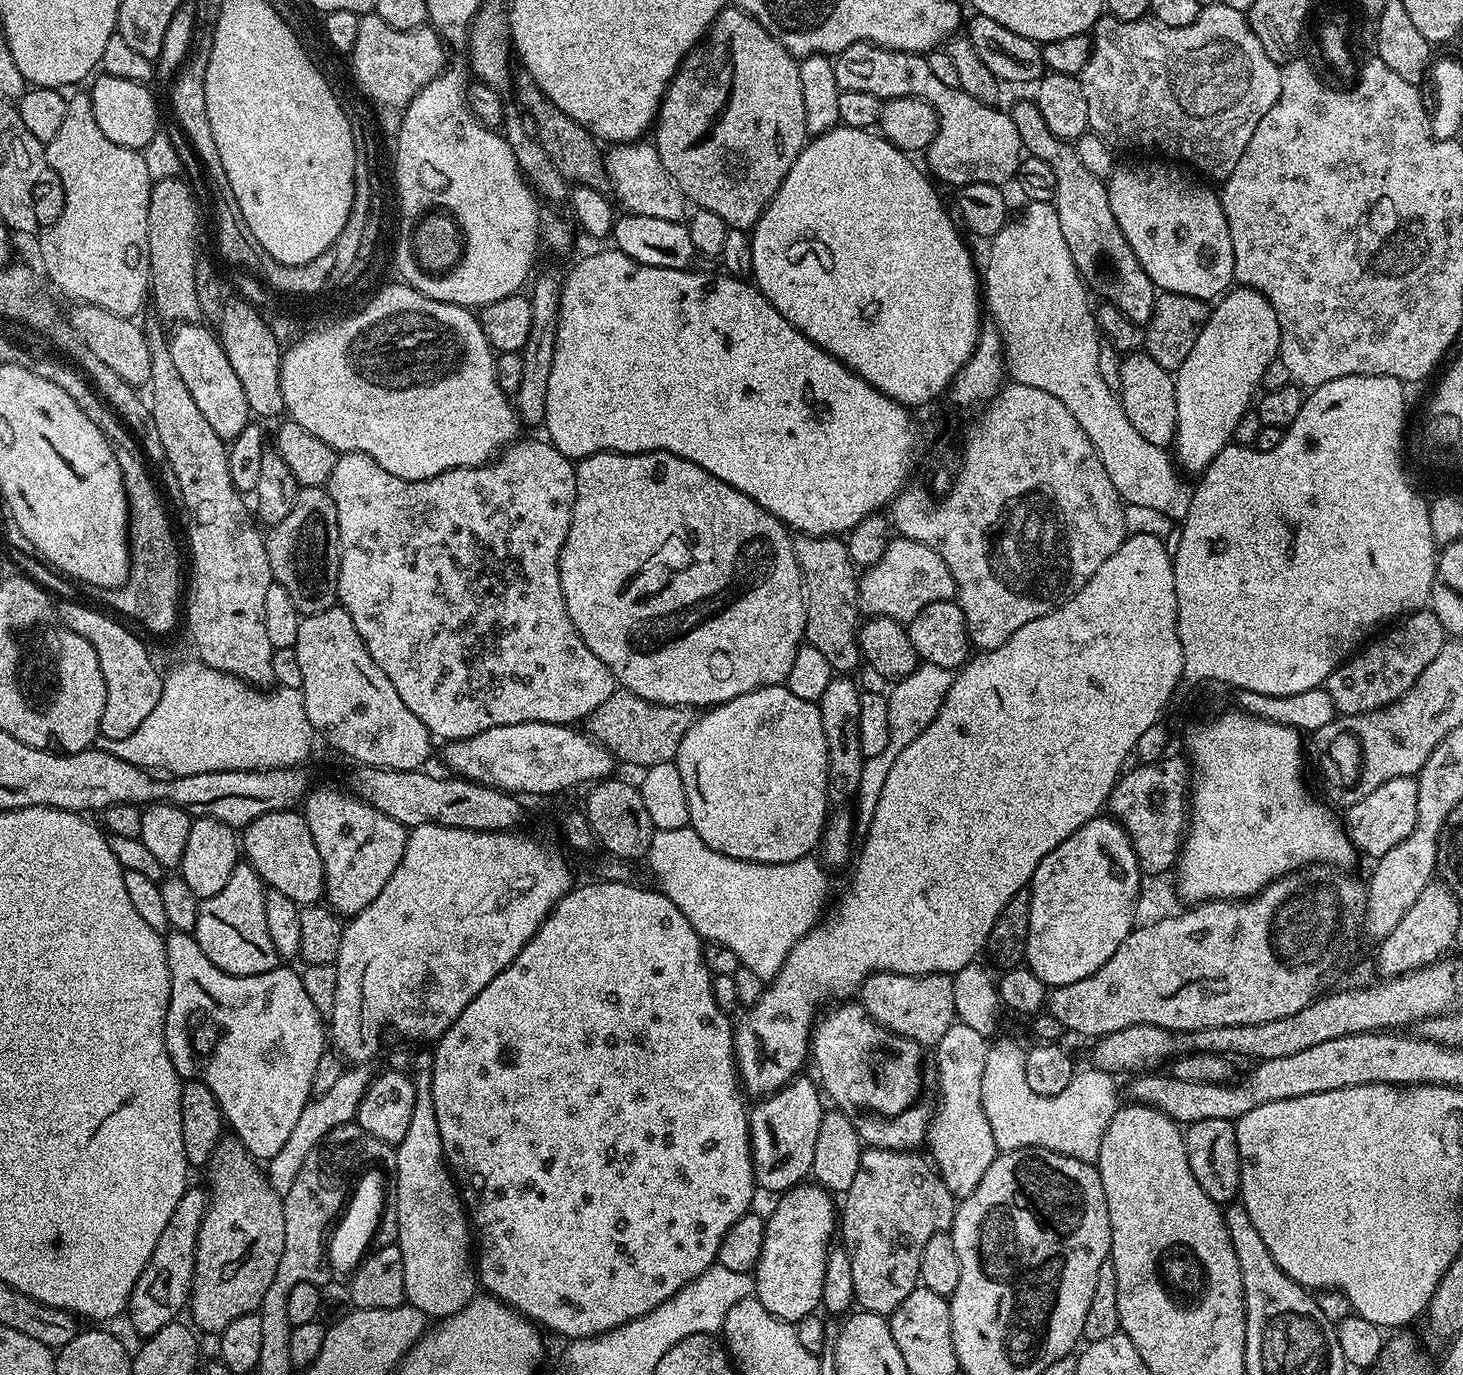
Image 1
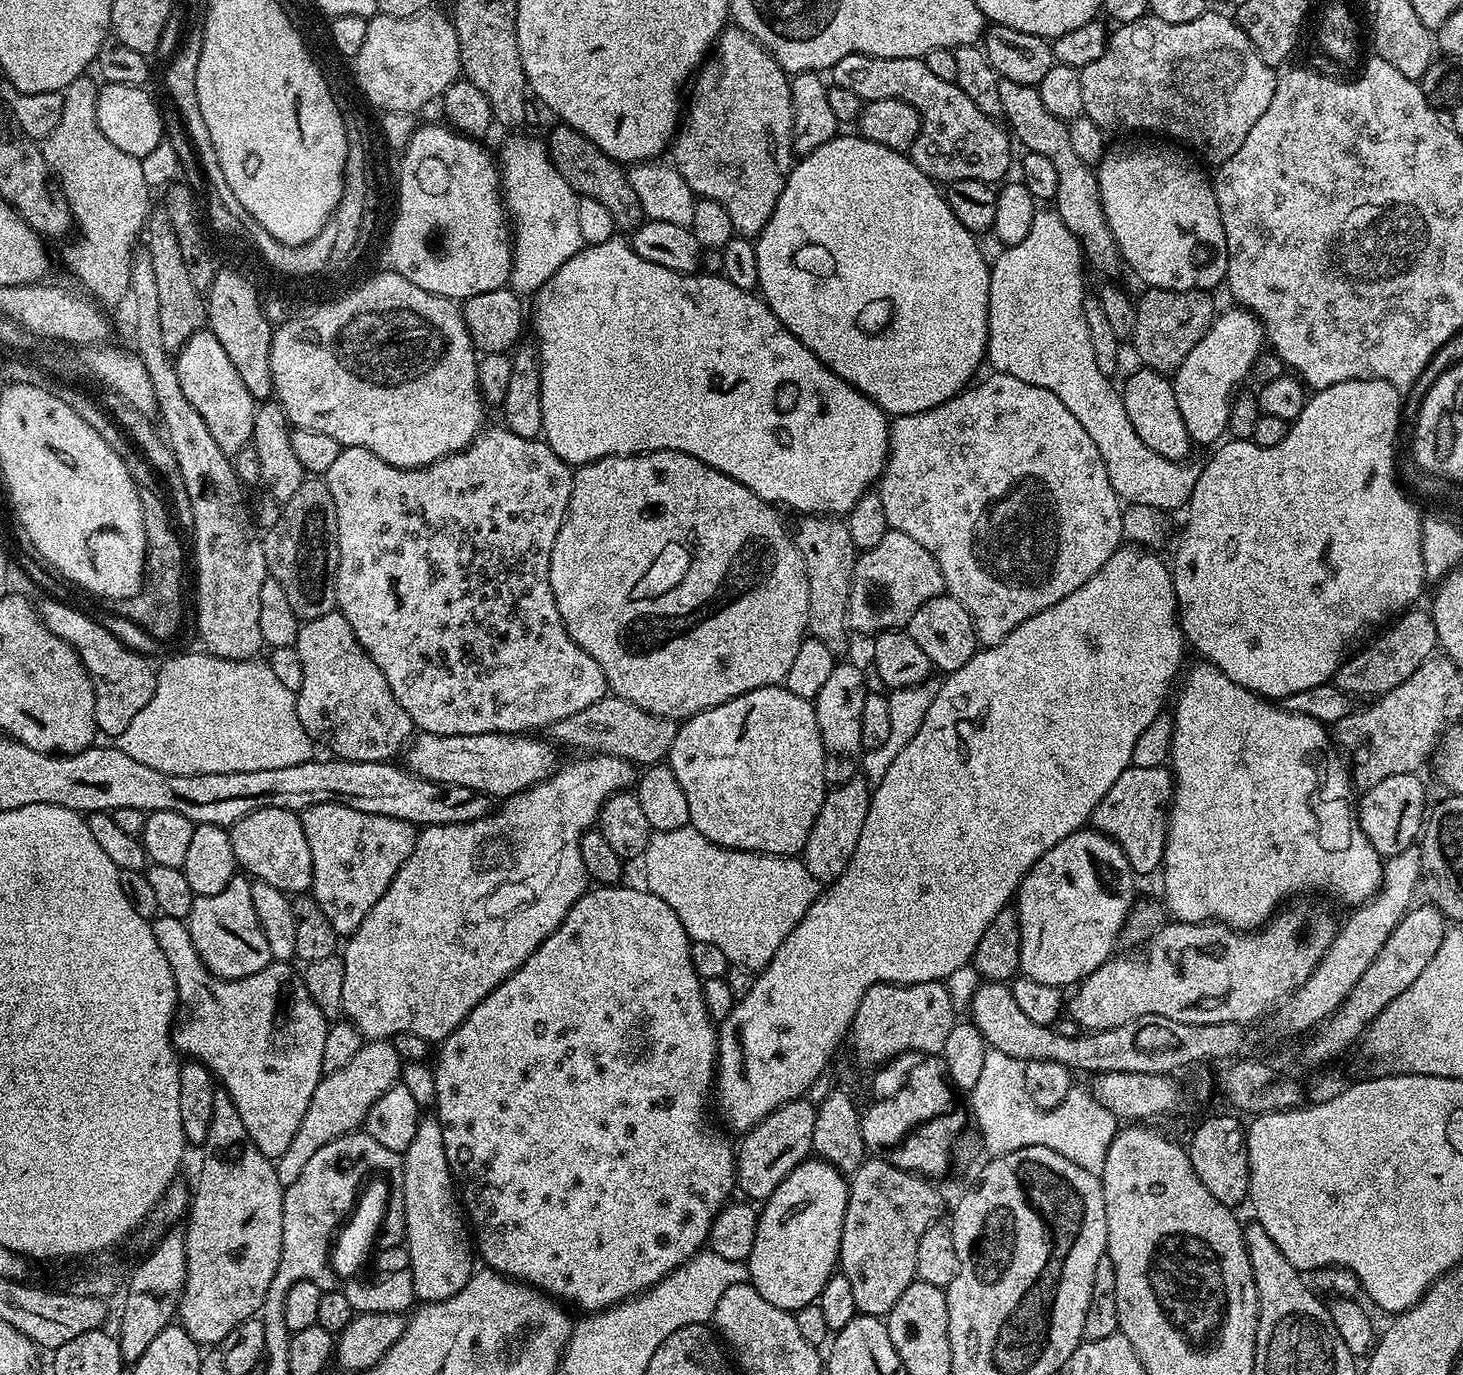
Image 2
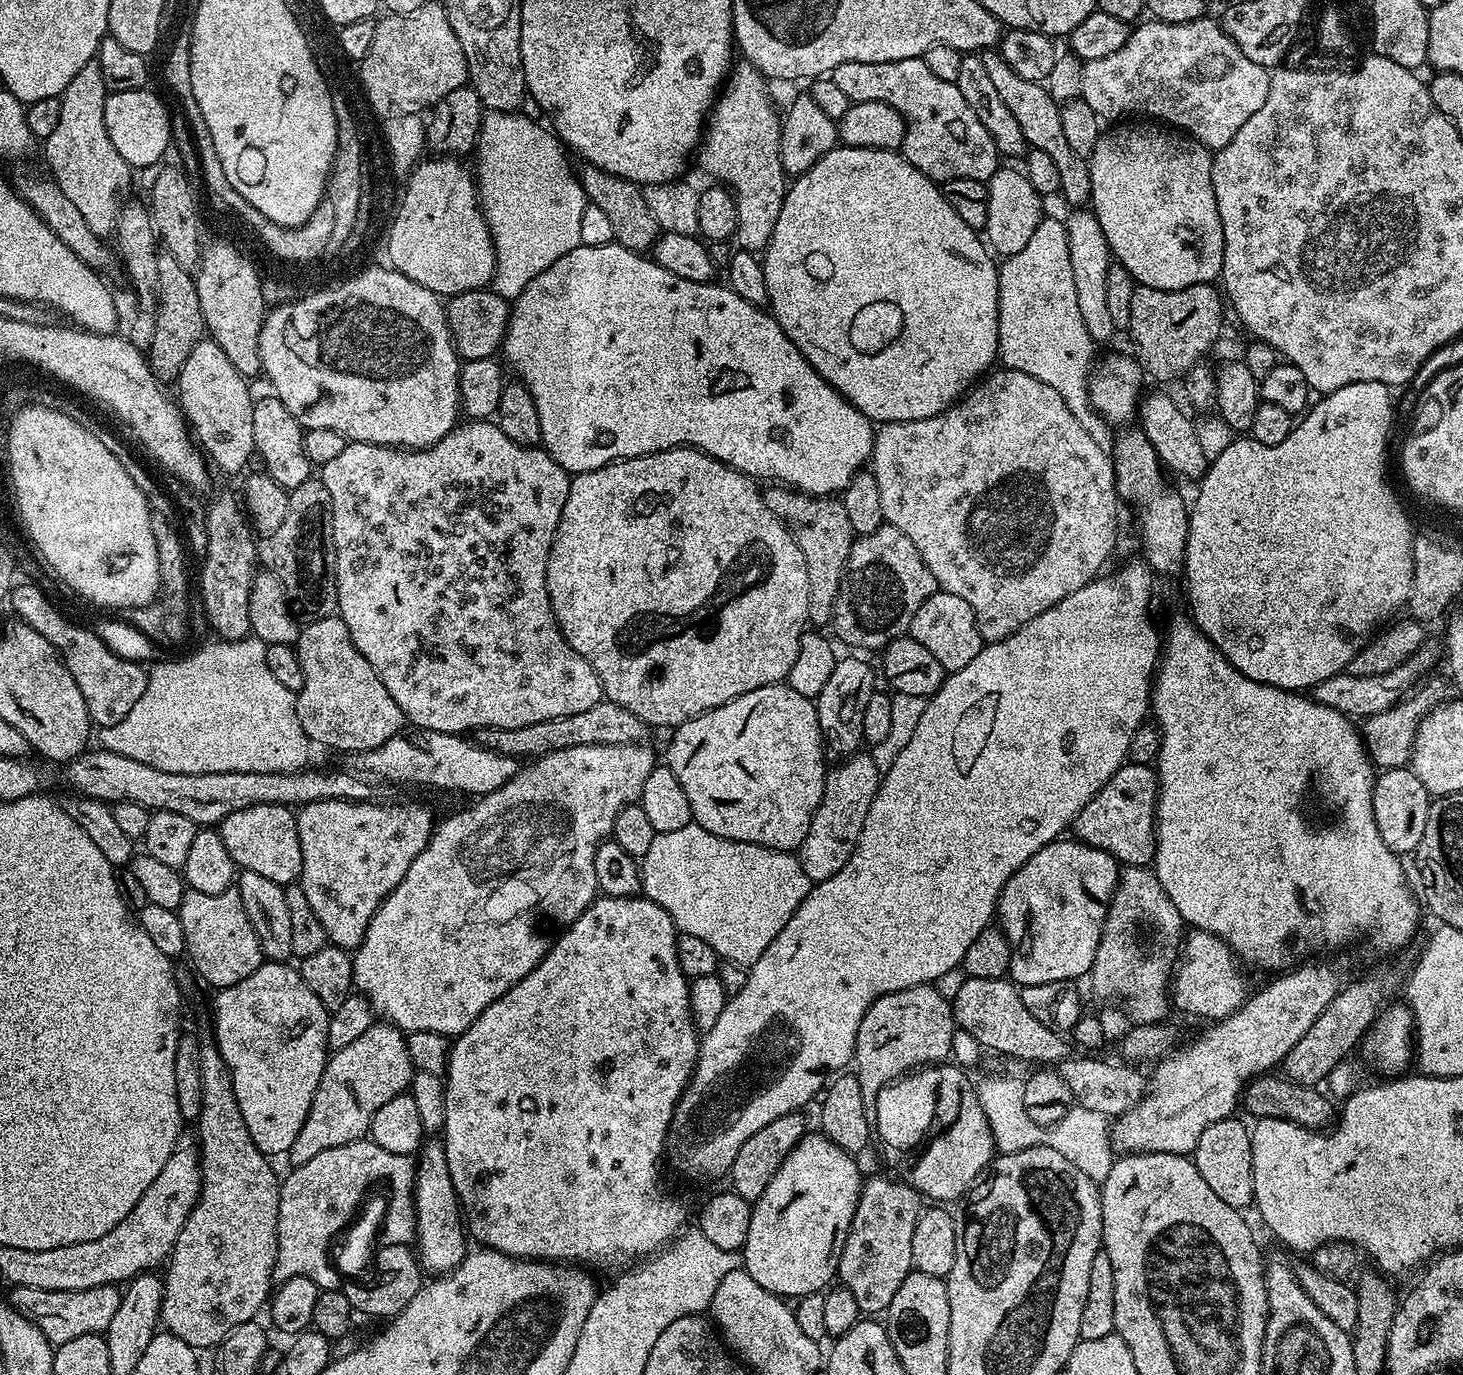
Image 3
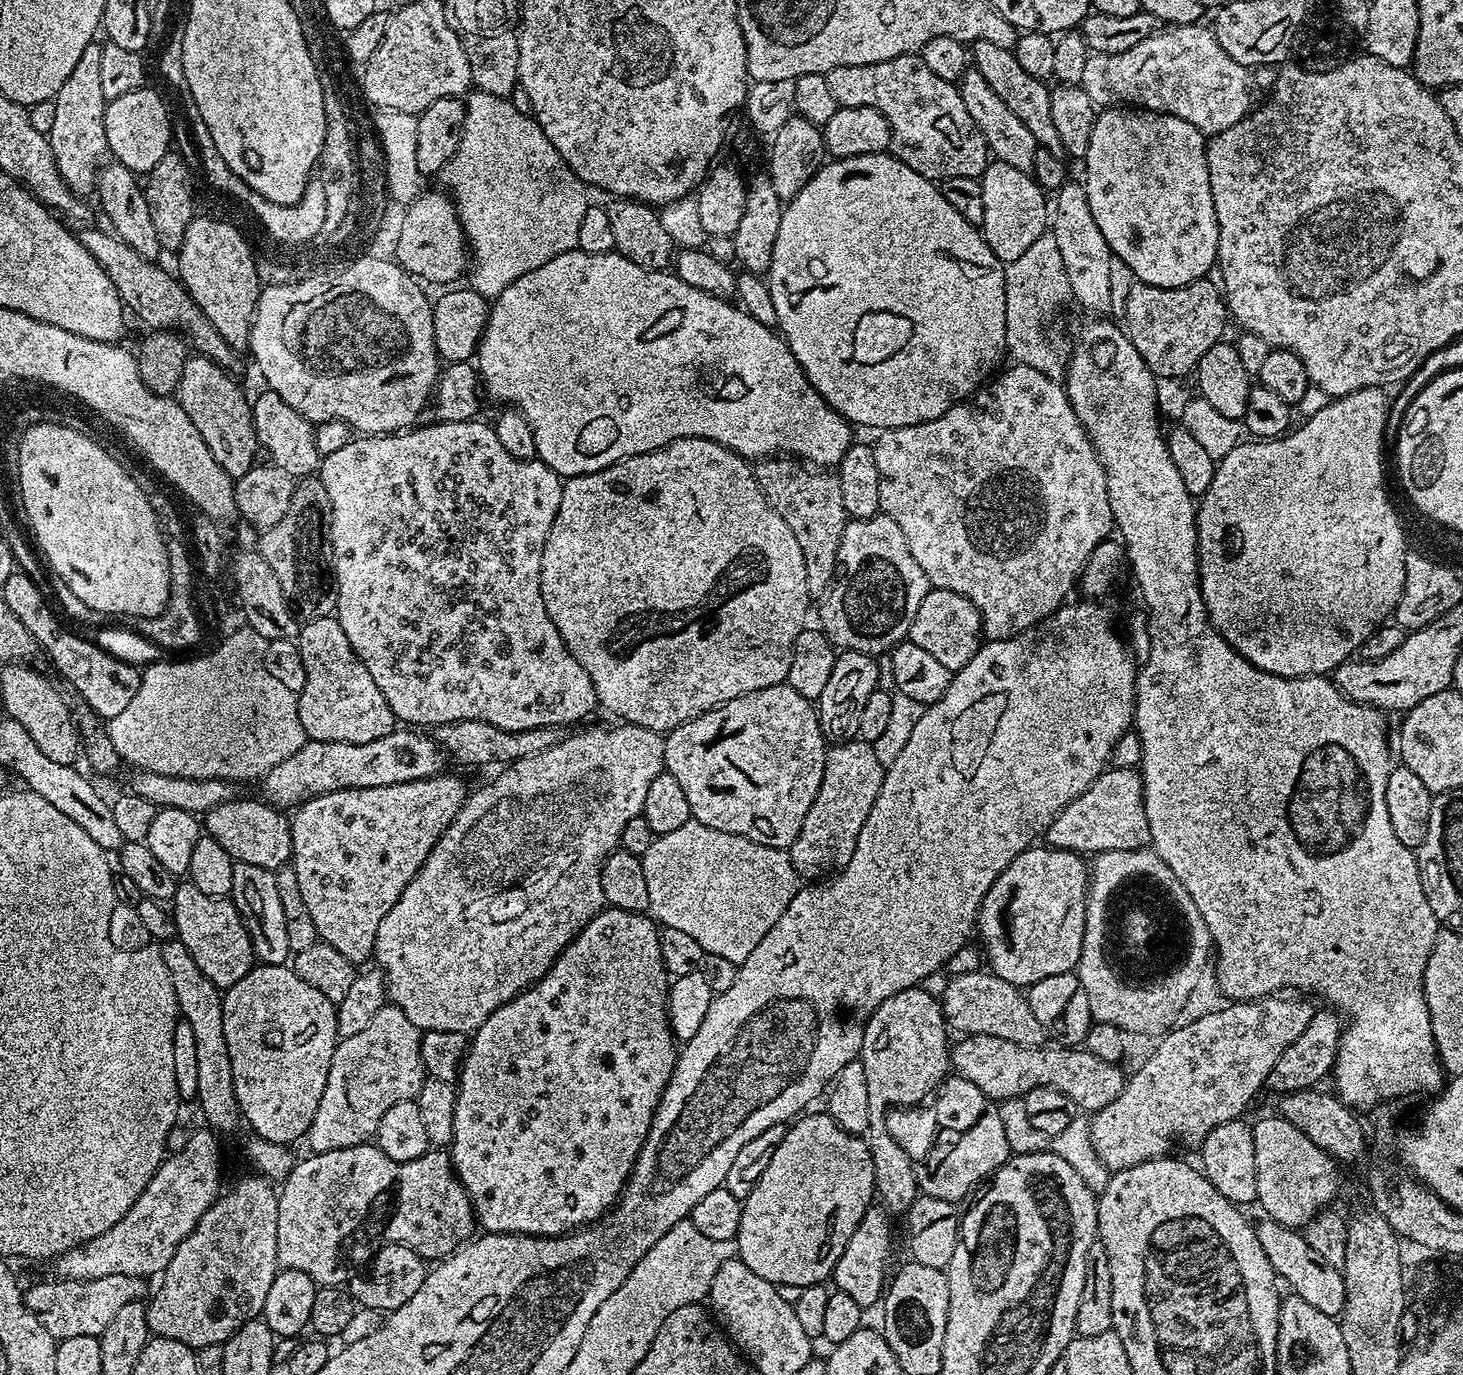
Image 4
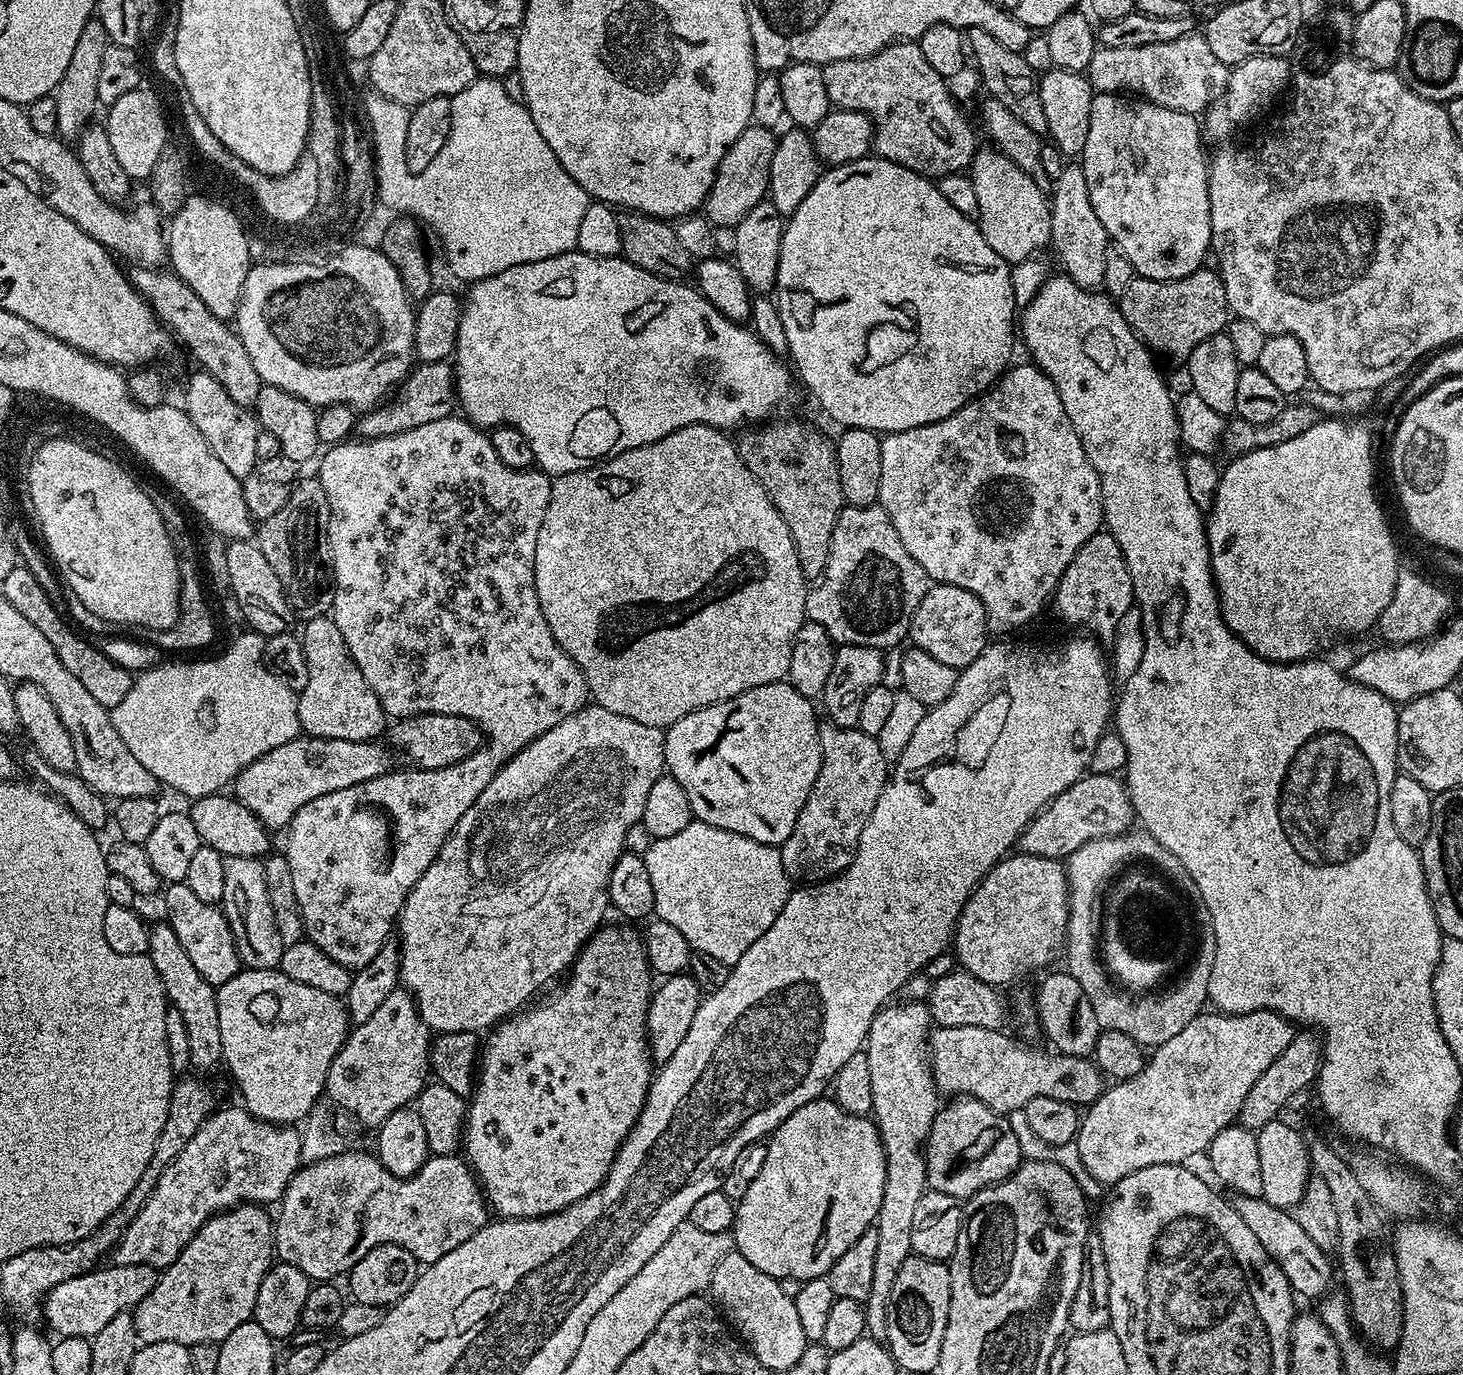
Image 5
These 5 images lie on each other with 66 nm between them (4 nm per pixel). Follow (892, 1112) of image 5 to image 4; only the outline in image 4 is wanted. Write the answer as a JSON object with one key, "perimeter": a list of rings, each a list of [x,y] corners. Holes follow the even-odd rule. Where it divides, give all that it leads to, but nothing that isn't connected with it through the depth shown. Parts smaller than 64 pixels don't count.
{"perimeter":[[[924,986],[907,988],[882,1002],[878,1010],[866,1022],[862,1034],[862,1046],[860,1047],[860,1060],[866,1072],[867,1101],[869,1102],[869,1128],[866,1133],[868,1149],[874,1162],[874,1174],[876,1175],[876,1196],[882,1201],[883,1207],[889,1213],[907,1213],[908,1207],[916,1201],[918,1195],[918,1168],[902,1150],[902,1146],[891,1136],[887,1129],[887,1114],[892,1109],[909,1109],[925,1103],[928,1095],[931,1097],[937,1091],[938,1085],[950,1072],[950,1029],[944,1022],[944,1011],[939,999],[924,989]]]}

